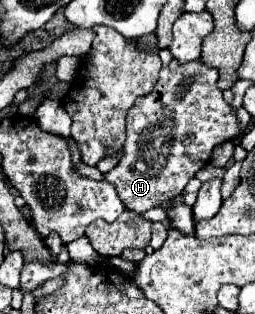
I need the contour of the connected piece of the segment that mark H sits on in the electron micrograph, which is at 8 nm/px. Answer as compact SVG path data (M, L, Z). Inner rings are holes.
M173 60L169 66L163 66L159 82L155 84L153 92L141 96L135 106L127 114L127 140L123 148L123 158L119 164L105 174L105 180L111 182L119 198L123 200L125 208L143 216L149 208L165 206L177 196L181 196L187 182L209 162L209 156L215 146L231 140L239 132L239 122L231 110L231 106L223 100L221 90L217 88L219 72L215 68L205 66L203 62L187 62L179 64Z

